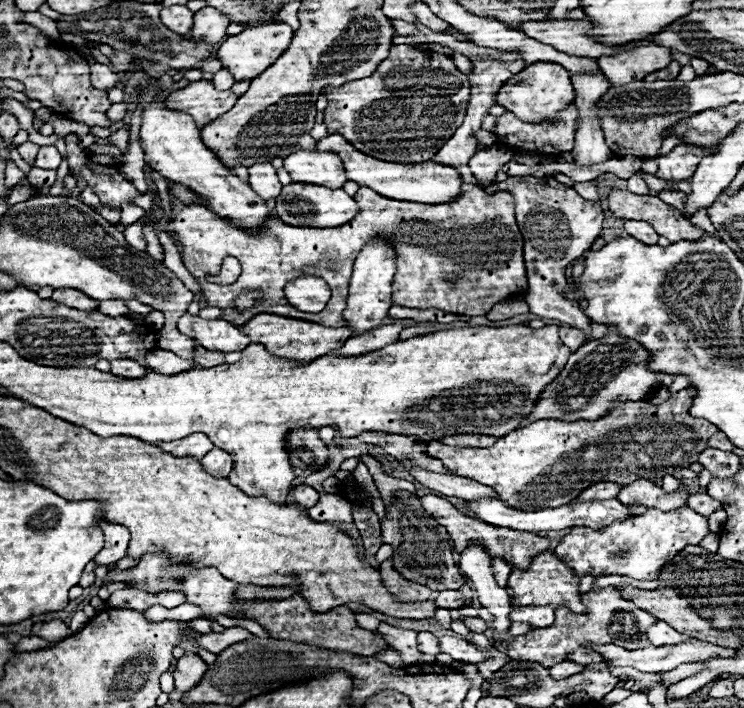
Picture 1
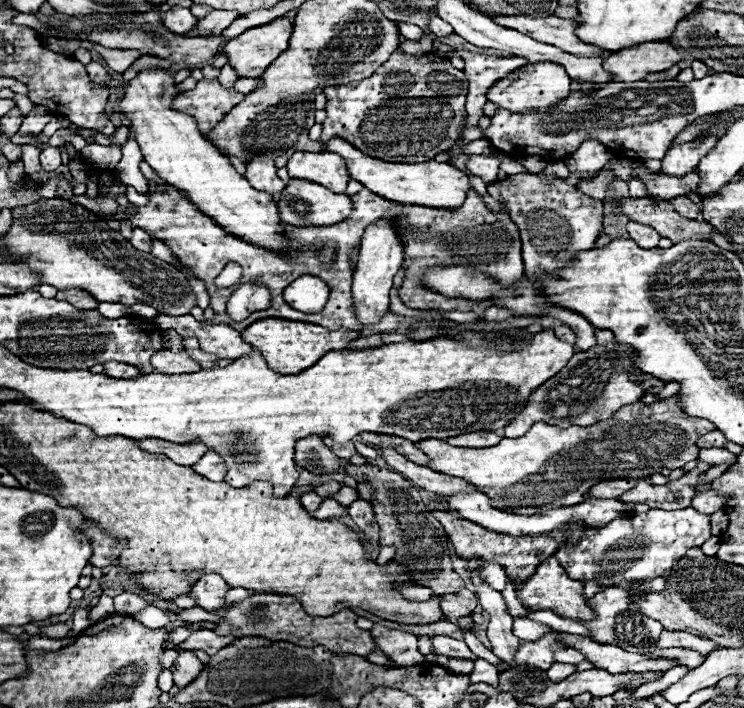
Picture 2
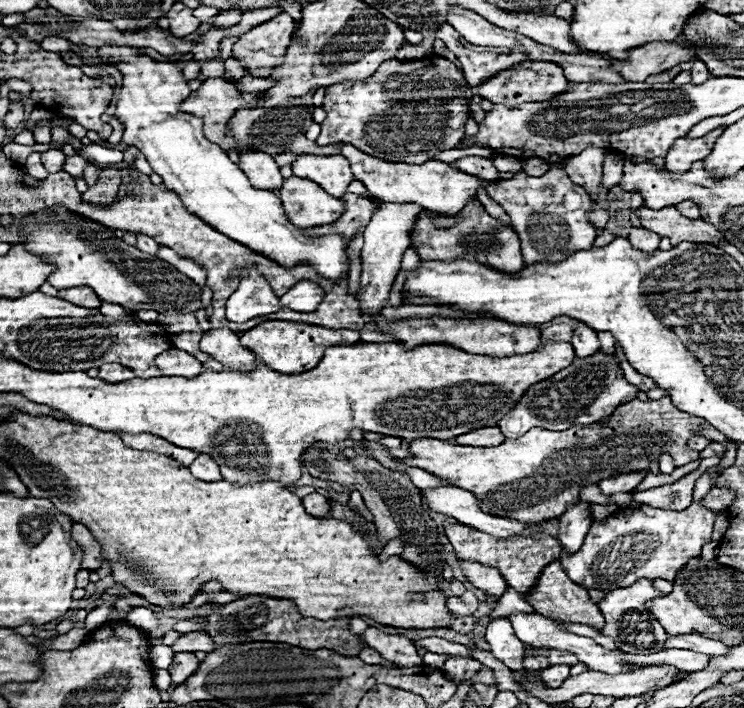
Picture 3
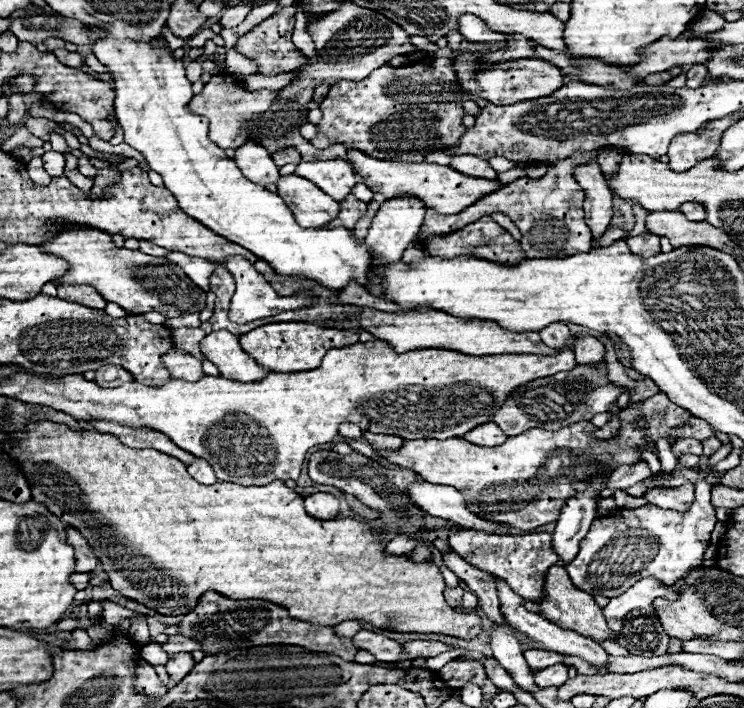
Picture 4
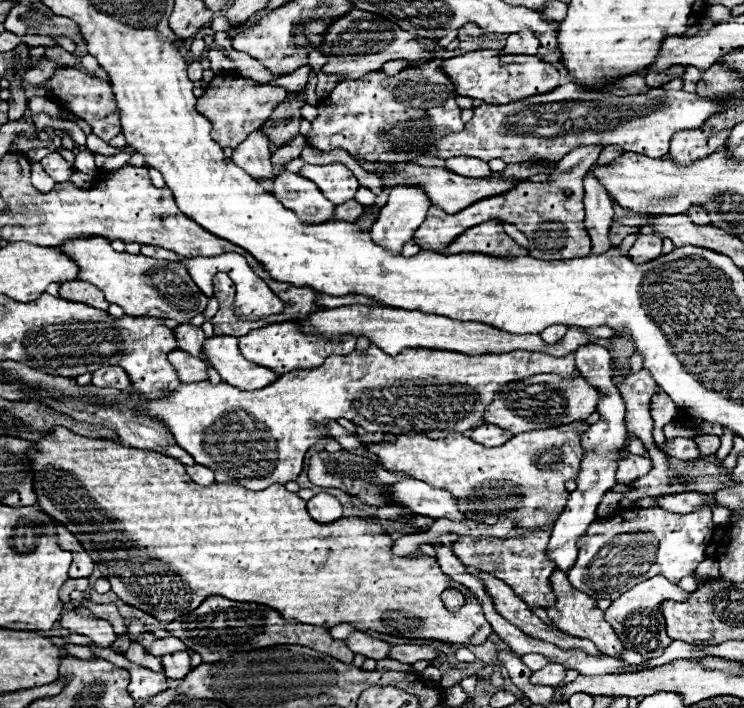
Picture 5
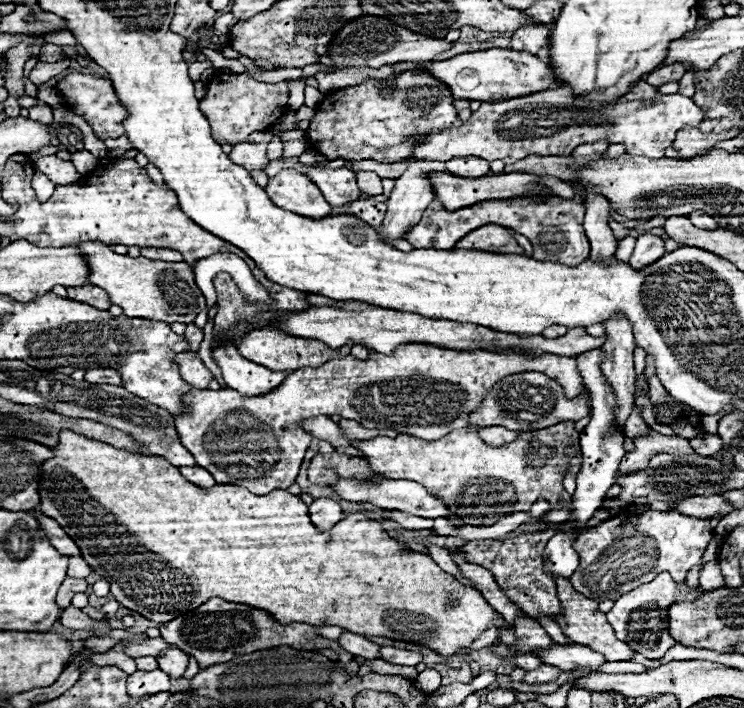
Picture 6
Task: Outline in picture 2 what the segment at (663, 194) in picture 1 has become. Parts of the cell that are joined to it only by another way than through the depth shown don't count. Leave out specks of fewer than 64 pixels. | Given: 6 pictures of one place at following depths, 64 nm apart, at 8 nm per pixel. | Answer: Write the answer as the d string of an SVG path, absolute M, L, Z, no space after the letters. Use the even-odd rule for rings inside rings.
M674 198L672 200L672 206L680 214L684 214L686 218L696 218L696 214L698 214L698 204L694 204L690 198Z

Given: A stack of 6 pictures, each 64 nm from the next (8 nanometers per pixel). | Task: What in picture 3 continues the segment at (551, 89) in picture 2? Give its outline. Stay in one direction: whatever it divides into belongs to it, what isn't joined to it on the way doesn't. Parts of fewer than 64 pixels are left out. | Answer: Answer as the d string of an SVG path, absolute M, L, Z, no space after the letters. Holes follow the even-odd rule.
M526 60L526 62L520 62L516 66L518 68L504 70L500 74L496 74L494 78L486 80L478 88L478 94L482 98L490 100L492 104L504 104L508 108L516 108L516 106L520 106L524 102L546 102L546 100L552 100L552 98L560 96L568 88L568 80L564 78L564 72L554 62Z

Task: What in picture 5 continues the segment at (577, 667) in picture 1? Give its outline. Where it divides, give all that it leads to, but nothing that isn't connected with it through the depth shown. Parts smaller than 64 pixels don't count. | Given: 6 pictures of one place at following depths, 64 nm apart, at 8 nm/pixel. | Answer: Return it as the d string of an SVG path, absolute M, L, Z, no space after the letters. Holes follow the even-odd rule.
M548 664L542 670L534 672L530 680L534 684L540 684L540 686L558 686L558 684L564 682L564 676L566 676L566 668L564 666L560 666L560 664Z

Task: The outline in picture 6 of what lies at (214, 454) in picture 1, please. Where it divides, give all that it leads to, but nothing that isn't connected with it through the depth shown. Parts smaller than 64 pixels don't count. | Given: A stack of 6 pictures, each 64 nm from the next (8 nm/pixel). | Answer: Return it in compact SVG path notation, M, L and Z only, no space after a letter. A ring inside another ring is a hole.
M182 466L180 472L184 474L184 478L188 478L190 482L194 482L200 488L210 488L210 486L216 484L214 478L212 478L212 474L208 470L200 468L200 466Z

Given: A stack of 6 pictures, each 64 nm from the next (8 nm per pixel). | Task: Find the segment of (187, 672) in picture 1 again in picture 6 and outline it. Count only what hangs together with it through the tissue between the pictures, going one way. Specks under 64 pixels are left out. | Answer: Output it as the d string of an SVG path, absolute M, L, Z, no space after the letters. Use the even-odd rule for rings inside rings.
M170 648L170 650L162 650L158 654L158 664L160 670L164 670L170 678L182 678L186 668L188 668L188 654L184 654L178 648Z

